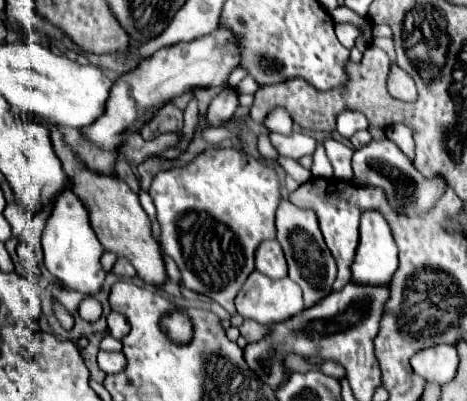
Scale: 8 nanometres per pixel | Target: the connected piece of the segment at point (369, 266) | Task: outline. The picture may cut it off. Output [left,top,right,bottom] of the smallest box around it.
[353,210,399,284]

